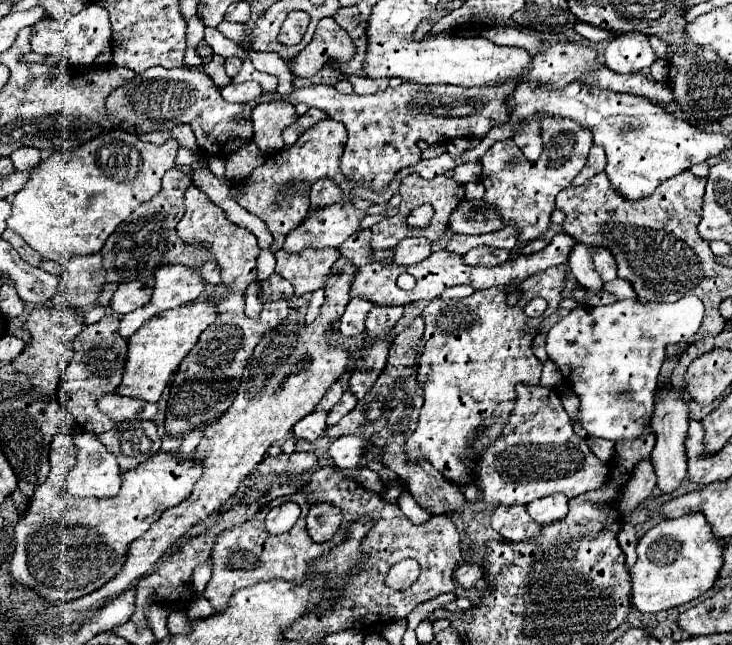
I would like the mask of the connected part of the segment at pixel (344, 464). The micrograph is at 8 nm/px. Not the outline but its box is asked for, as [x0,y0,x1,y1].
[330,421,374,479]

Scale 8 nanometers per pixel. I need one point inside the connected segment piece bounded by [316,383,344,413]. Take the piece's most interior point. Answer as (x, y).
(332, 396)

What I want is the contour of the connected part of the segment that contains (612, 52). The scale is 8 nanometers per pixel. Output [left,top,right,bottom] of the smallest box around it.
[604,33,656,73]

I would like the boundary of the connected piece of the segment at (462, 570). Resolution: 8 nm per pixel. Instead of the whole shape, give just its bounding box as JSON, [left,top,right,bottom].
[454,565,484,589]

